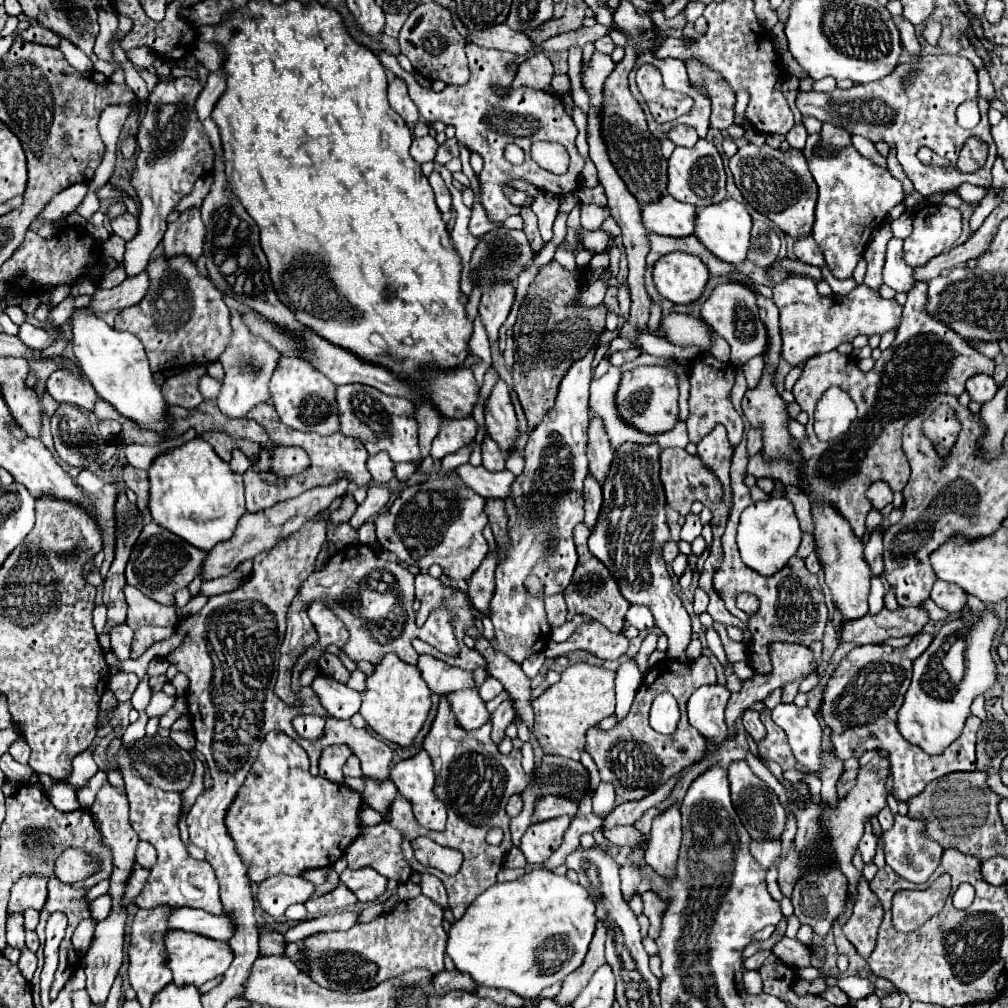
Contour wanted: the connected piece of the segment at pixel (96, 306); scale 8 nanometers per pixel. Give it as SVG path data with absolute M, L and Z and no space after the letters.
M142 271L142 275L134 275L134 279L126 279L120 285L112 287L112 289L98 289L94 293L94 301L90 305L90 309L94 313L104 313L110 309L126 309L132 307L136 303L140 303L146 297L146 291L150 289L150 277L146 271Z

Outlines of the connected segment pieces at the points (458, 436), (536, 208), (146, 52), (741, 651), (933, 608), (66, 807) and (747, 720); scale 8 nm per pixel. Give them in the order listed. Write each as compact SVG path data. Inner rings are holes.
M466 415L462 419L440 417L440 431L432 441L432 459L440 461L446 453L454 453L466 443L470 443L476 435L476 427L478 425L472 415Z
M540 191L532 203L532 211L538 217L538 227L542 233L542 239L548 243L552 239L552 223L556 219L558 213L558 199L552 193L544 193Z
M136 47L136 49L130 49L126 55L128 55L128 59L130 59L136 67L140 67L140 69L150 67L150 65L154 63L154 59L156 59L154 51L150 51L148 47Z
M714 623L714 629L718 631L720 639L722 639L722 645L724 645L724 651L726 651L726 659L730 663L736 663L736 661L748 661L748 653L746 653L746 645L744 643L736 643L728 637L726 633L726 625L720 625L720 623Z
M927 599L923 607L928 611L929 617L934 621L947 621L949 613L939 608L931 599Z
M56 781L48 791L48 799L52 799L54 807L60 811L74 811L80 807L76 799L76 789L66 781Z
M746 709L742 715L742 723L744 723L744 729L754 737L756 743L766 735L766 729L760 721L760 713L756 709Z

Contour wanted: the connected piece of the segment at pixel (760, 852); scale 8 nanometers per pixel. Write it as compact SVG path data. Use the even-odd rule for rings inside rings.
M752 841L750 851L756 861L768 869L776 857L780 857L780 841Z

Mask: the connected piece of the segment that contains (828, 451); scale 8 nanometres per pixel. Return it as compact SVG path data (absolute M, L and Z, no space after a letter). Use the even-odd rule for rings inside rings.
M924 281L914 283L904 305L902 323L896 329L894 343L882 351L882 357L868 373L860 371L852 357L834 349L808 359L794 385L794 397L810 417L806 425L808 439L794 443L806 459L802 479L808 481L808 487L802 485L802 489L810 493L814 491L814 495L830 501L850 521L854 535L858 537L864 535L866 489L874 481L882 479L892 487L892 491L902 491L910 479L910 465L902 451L902 427L906 427L914 415L922 413L938 395L948 393L958 397L964 393L964 383L974 373L992 375L994 371L992 359L980 355L970 347L970 343L934 317L924 317L926 291L928 287ZM832 385L838 385L852 397L858 407L858 419L844 435L824 443L816 433L812 433L812 413L822 393Z

